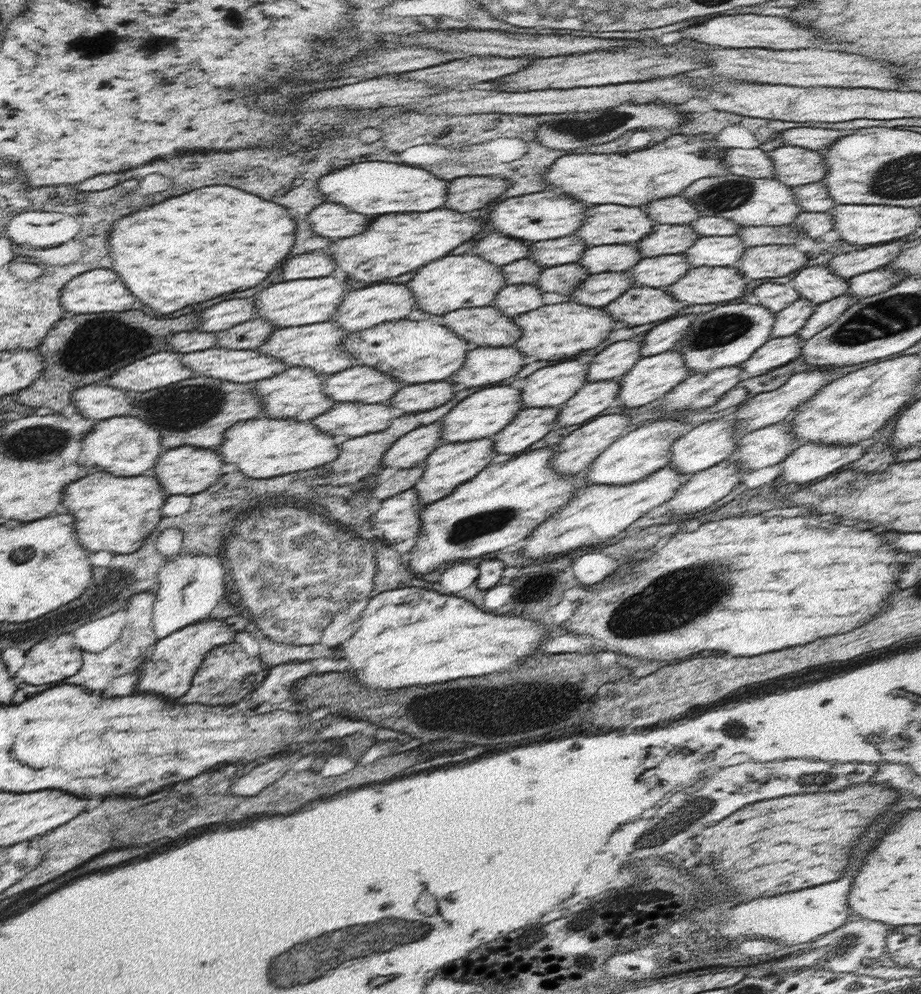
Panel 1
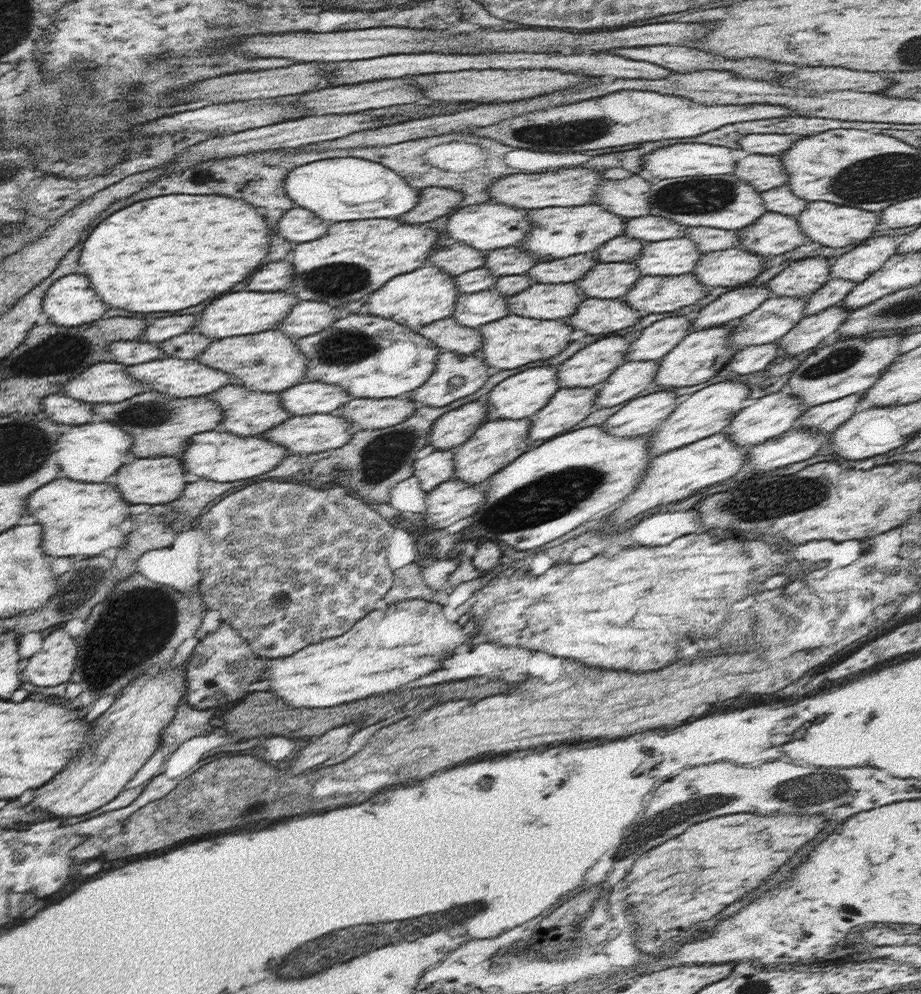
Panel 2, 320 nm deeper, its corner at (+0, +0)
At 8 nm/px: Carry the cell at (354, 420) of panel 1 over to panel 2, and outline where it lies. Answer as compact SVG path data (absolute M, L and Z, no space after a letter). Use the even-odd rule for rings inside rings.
M337 412L329 414L292 415L290 418L277 424L274 428L263 432L260 436L267 438L288 449L290 457L305 456L322 452L325 449L341 448L350 442L350 437L355 434L357 427L350 424Z

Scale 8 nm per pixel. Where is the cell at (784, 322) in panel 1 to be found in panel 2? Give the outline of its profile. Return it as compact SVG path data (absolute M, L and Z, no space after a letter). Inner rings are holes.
M830 278L816 292L809 296L807 307L804 309L805 316L819 313L825 308L838 305L856 283L851 280Z

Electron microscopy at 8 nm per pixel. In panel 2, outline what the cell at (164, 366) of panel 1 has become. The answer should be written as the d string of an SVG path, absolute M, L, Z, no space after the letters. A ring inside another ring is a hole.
M112 360L99 362L70 380L62 393L90 405L96 403L116 404L132 396L144 393L146 387L132 379L128 366Z

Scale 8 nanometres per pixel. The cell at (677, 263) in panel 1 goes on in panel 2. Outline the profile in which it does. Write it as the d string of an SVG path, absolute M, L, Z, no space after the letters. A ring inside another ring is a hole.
M635 261L598 262L575 283L588 298L621 299L640 276Z

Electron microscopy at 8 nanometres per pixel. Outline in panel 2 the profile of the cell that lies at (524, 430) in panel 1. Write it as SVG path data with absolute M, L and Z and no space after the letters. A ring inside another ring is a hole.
M599 386L590 388L561 388L548 404L530 416L529 438L548 440L576 427L592 413Z

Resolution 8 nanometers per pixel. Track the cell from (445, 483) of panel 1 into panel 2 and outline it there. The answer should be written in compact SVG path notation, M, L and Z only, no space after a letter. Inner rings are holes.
M526 417L518 420L486 420L476 432L454 451L455 476L464 482L478 485L487 483L493 474L514 462L526 452L526 440L529 438L531 420Z

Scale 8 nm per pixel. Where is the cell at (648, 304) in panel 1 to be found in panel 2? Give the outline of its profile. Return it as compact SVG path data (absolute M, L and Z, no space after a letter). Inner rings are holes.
M586 297L566 321L573 330L586 330L588 335L609 336L612 332L635 325L642 318L639 314L623 298L604 300Z

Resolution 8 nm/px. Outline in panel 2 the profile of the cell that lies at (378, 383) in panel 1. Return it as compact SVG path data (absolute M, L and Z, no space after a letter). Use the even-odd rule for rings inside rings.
M300 383L281 392L282 407L290 415L329 414L348 404L350 395L340 385Z

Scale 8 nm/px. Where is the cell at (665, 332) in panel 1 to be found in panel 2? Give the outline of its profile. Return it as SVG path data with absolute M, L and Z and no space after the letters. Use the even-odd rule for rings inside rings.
M766 284L738 286L725 292L704 308L693 310L689 332L731 324L754 312L770 296L772 294Z

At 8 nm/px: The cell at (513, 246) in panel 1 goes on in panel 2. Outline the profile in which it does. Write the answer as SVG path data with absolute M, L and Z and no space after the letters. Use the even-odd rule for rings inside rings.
M457 241L446 248L434 248L427 263L440 266L446 274L457 277L484 266L486 253L487 251L476 250L465 242Z

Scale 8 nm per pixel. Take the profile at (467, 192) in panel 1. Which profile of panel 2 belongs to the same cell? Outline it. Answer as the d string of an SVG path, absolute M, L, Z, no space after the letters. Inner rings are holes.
M429 187L420 189L419 194L418 204L410 212L400 216L403 223L422 224L432 222L432 220L452 212L462 202L462 194L452 190L452 188Z

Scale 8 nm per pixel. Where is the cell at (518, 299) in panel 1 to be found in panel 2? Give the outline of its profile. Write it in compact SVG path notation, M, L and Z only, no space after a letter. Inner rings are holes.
M492 287L470 294L460 293L451 316L458 324L479 328L509 314L507 297Z

